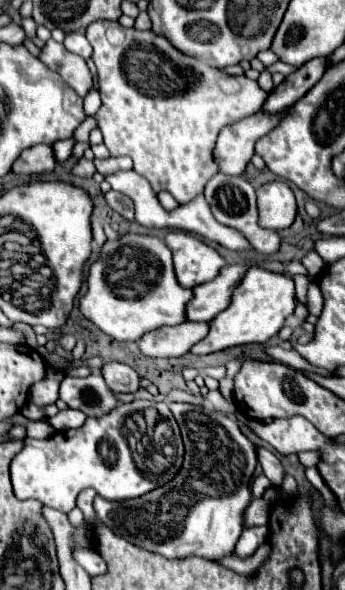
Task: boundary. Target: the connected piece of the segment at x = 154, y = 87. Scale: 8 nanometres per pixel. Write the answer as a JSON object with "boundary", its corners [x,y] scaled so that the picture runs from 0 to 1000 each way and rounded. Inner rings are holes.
{"boundary":[[[281,34],[246,51],[246,61],[270,78],[270,105],[287,122],[299,180],[275,200],[287,207],[287,220],[299,224],[304,247],[322,264],[374,264],[391,278],[386,288],[420,298],[449,325],[484,322],[519,346],[554,342],[629,295],[617,247],[641,217],[751,190],[780,159],[716,129],[658,129],[646,119],[583,105],[577,98],[525,92],[484,64],[443,58],[438,51],[409,54],[397,47],[351,44],[351,78],[333,78],[310,61],[316,44],[322,37]],[[374,81],[386,81],[386,105],[362,105]]]}

